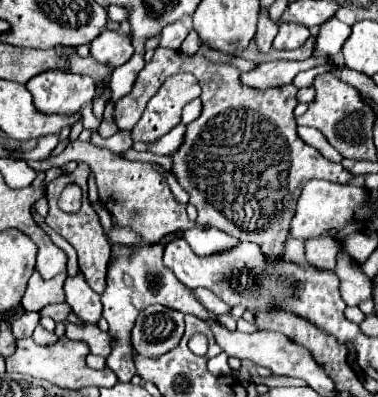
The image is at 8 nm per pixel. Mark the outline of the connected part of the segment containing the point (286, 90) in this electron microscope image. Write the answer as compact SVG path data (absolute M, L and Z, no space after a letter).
M157 48L153 58L139 72L133 90L127 96L113 102L113 122L118 129L132 130L140 120L149 100L163 84L163 80L177 72L193 72L203 88L201 94L203 112L189 126L189 132L185 134L181 148L171 156L177 182L187 190L191 198L189 204L193 204L199 210L197 222L201 226L219 228L241 242L243 240L255 242L267 258L273 260L283 258L283 248L289 236L291 218L295 216L295 204L305 182L313 178L323 178L329 182L347 184L353 180L353 174L349 174L341 164L333 164L327 158L323 158L315 148L303 144L301 138L297 136L297 124L293 118L293 110L297 106L297 88L293 84L267 88L267 90L249 88L241 84L241 72L233 64L211 62L199 54L187 56L183 52L175 52L169 48Z

